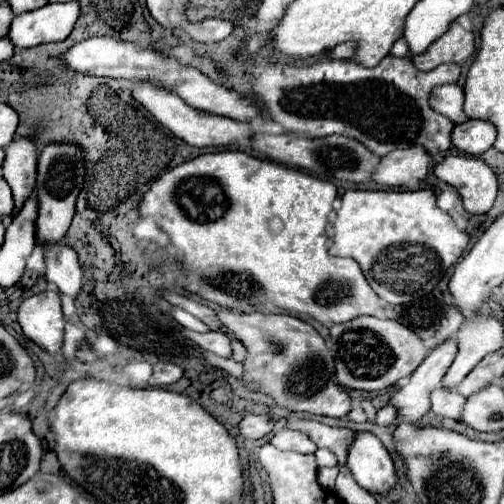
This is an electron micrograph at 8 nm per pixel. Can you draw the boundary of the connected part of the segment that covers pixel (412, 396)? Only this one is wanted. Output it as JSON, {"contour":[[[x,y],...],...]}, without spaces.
{"contour":[[[447,339],[443,343],[439,343],[429,357],[413,371],[411,381],[393,393],[393,397],[389,399],[391,405],[397,407],[399,411],[399,419],[407,419],[411,423],[415,423],[417,419],[421,419],[431,403],[429,403],[429,393],[439,387],[447,367],[453,363],[457,355],[457,343],[455,339]]]}

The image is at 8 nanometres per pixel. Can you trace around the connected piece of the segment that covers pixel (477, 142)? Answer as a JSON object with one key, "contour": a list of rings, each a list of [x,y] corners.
{"contour":[[[469,119],[461,125],[455,125],[451,139],[459,151],[463,151],[467,155],[481,155],[493,145],[495,133],[497,131],[495,131],[493,123]]]}

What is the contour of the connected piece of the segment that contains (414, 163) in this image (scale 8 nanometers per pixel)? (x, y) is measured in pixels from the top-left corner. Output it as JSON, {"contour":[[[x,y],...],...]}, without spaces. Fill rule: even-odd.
{"contour":[[[407,147],[383,155],[375,167],[371,181],[383,187],[405,187],[425,179],[433,167],[433,157],[423,147]]]}

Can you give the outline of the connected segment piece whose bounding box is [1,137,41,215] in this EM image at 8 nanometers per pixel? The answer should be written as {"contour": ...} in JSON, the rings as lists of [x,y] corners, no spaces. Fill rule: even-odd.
{"contour":[[[19,137],[19,139],[13,139],[9,143],[9,149],[5,149],[5,161],[3,161],[3,169],[1,169],[1,175],[3,179],[9,183],[11,191],[13,191],[13,199],[15,199],[15,211],[13,215],[21,209],[23,201],[31,195],[33,187],[35,187],[35,173],[37,173],[37,151],[39,151],[39,143],[33,139],[33,137]]]}

